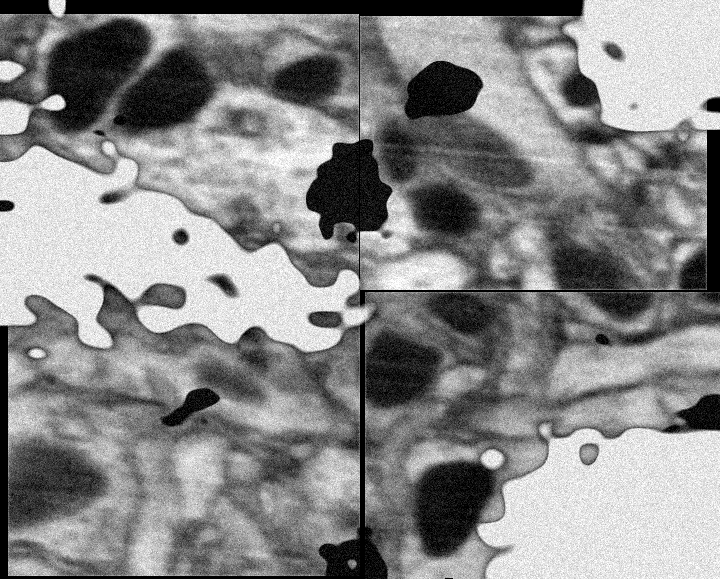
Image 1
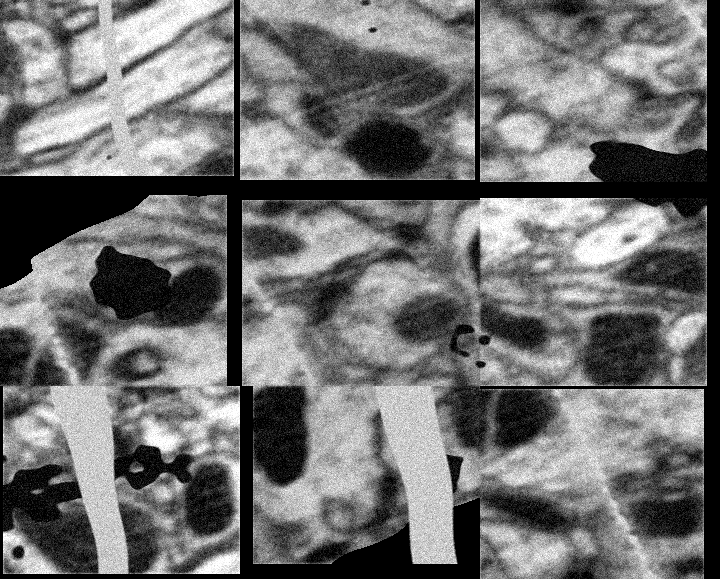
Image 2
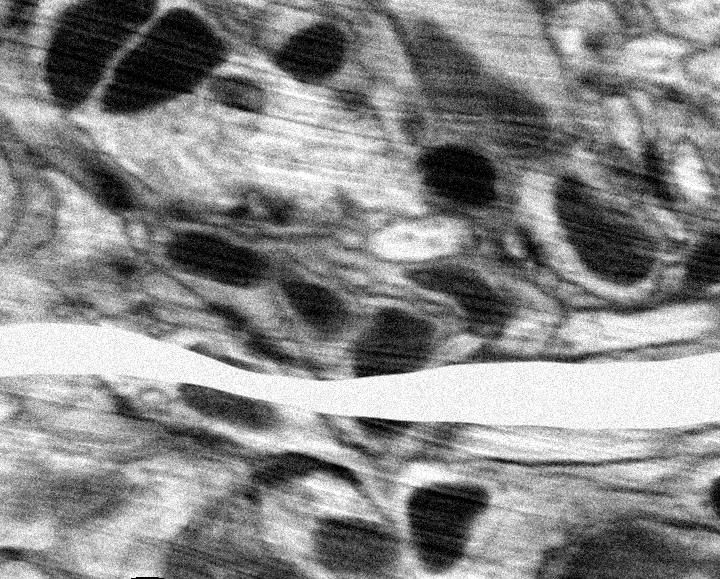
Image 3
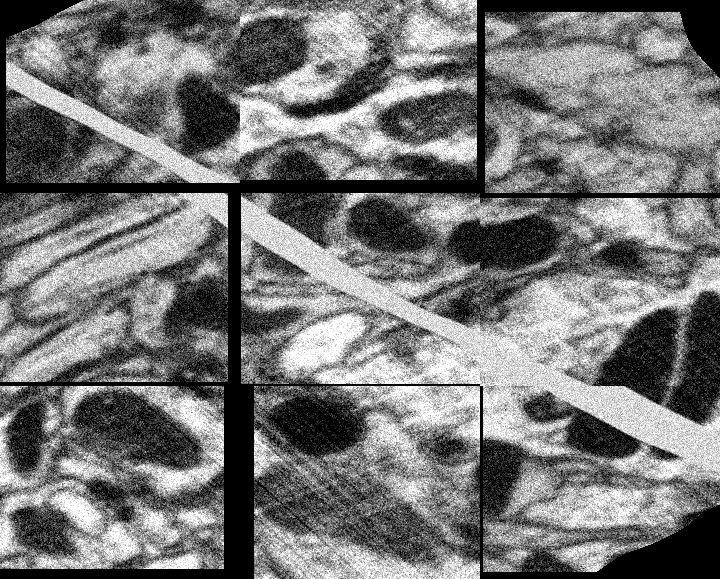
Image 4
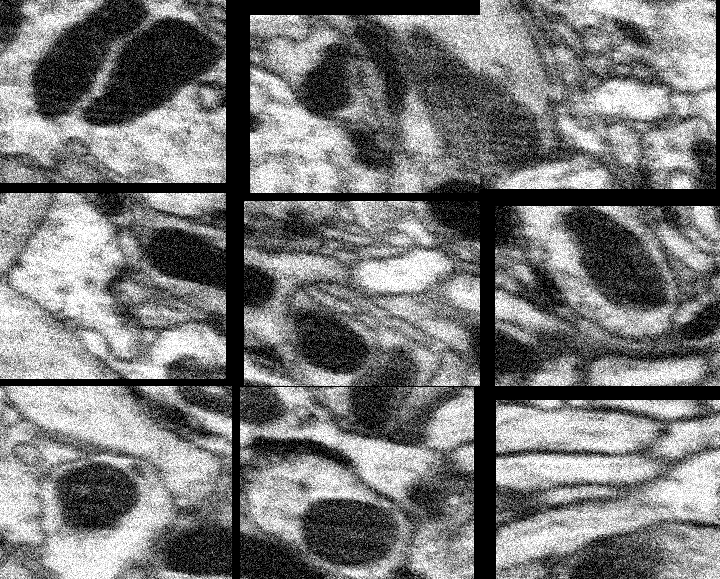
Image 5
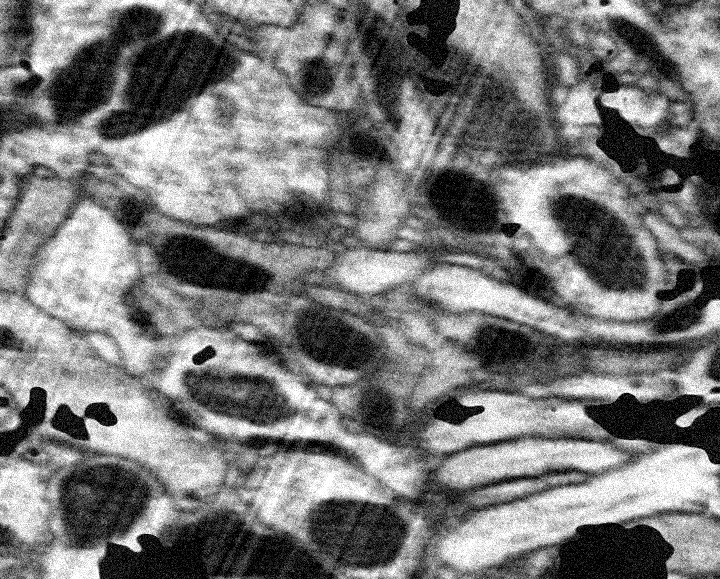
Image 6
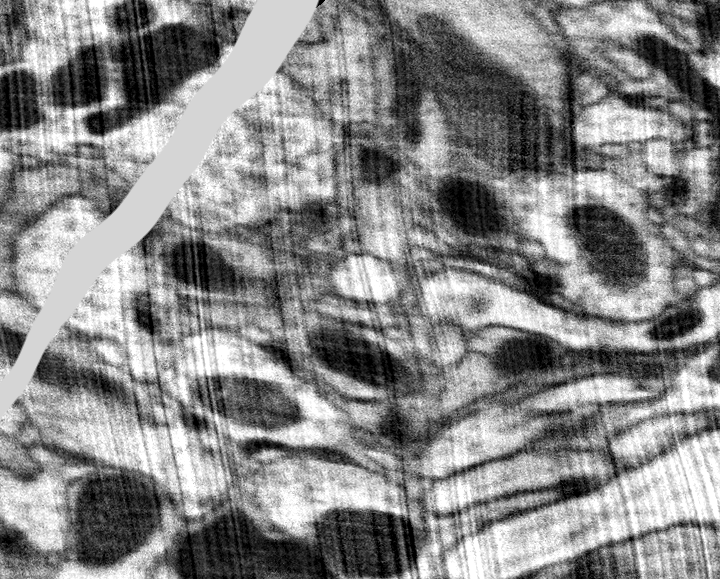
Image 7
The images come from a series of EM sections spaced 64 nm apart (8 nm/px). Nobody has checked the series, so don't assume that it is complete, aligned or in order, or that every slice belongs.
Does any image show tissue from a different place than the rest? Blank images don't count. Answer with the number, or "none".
none

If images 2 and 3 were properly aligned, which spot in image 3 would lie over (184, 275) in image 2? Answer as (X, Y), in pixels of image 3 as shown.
(315, 30)

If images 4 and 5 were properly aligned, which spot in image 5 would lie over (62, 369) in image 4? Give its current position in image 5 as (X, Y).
(655, 360)

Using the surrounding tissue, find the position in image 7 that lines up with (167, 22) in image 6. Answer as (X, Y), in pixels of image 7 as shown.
(156, 14)

